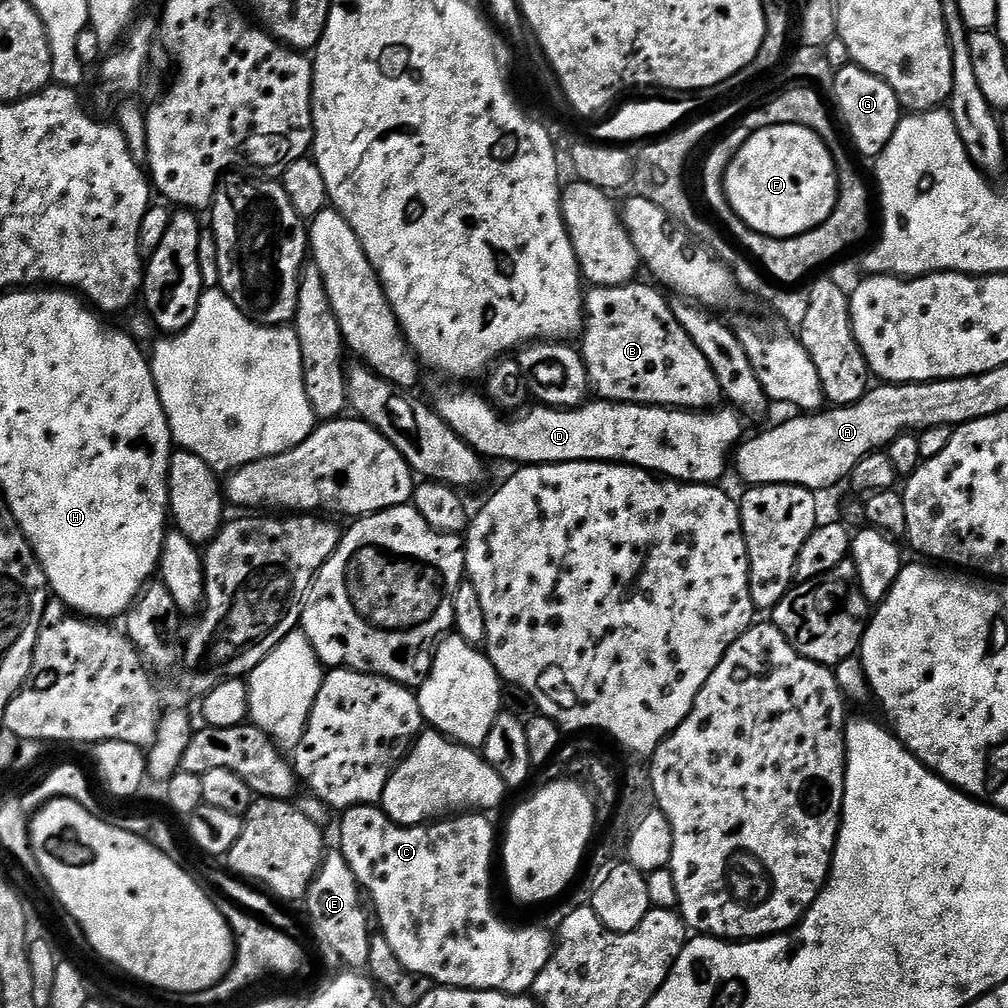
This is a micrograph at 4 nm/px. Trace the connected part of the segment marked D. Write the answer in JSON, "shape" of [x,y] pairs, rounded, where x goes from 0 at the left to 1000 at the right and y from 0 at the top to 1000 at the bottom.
{"shape":[[[444,383],[433,393],[433,410],[462,438],[471,448],[485,457],[509,456],[509,461],[525,460],[571,460],[575,456],[588,458],[618,458],[628,464],[637,464],[655,474],[670,476],[676,480],[709,481],[718,472],[718,463],[723,463],[728,445],[739,432],[739,414],[725,403],[709,407],[680,407],[657,405],[646,401],[608,401],[594,395],[580,399],[573,405],[541,405],[528,403],[524,413],[512,411],[505,416],[489,405],[487,397],[467,389],[464,383]]]}

